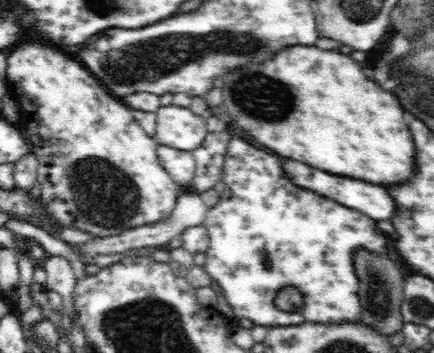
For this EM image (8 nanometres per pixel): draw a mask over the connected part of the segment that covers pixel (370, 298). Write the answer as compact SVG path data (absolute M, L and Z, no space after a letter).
M360 249L353 256L355 273L359 278L359 298L361 301L360 322L380 331L384 335L393 336L403 327L404 320L400 314L400 305L403 298L403 284L406 276L388 253L372 253Z

